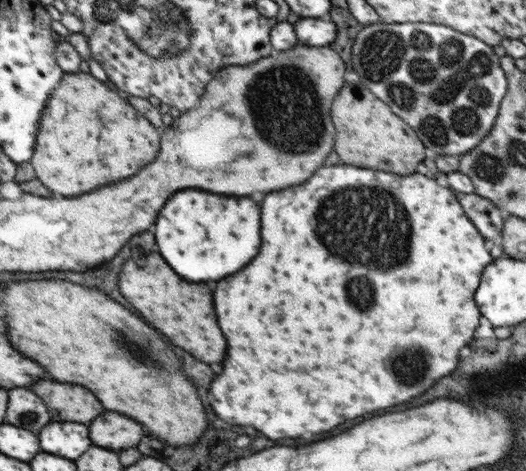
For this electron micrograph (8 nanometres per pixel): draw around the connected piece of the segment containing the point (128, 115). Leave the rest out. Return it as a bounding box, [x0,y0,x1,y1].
[31,72,159,197]

